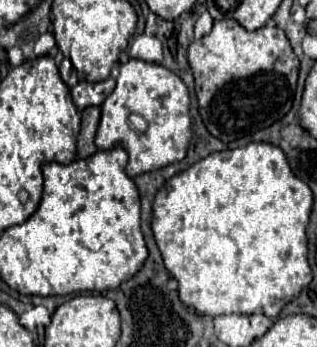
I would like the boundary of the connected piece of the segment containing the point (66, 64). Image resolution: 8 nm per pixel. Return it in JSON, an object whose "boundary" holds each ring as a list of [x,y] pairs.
{"boundary":[[[68,58],[62,60],[60,64],[60,74],[62,74],[62,80],[68,84],[68,86],[74,86],[78,82],[78,76],[76,76],[76,70],[72,66],[72,62]]]}

